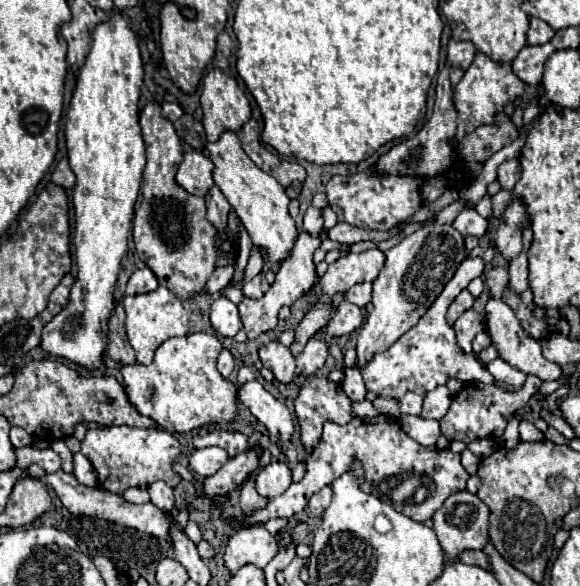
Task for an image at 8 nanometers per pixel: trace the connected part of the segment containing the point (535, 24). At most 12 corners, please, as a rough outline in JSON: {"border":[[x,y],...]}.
{"border":[[531,18],[527,42],[547,44],[555,30]]}

